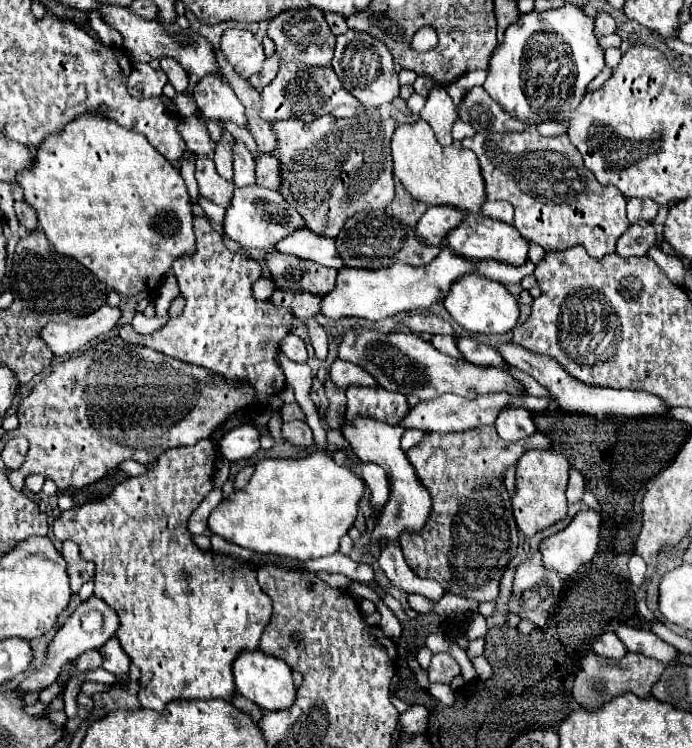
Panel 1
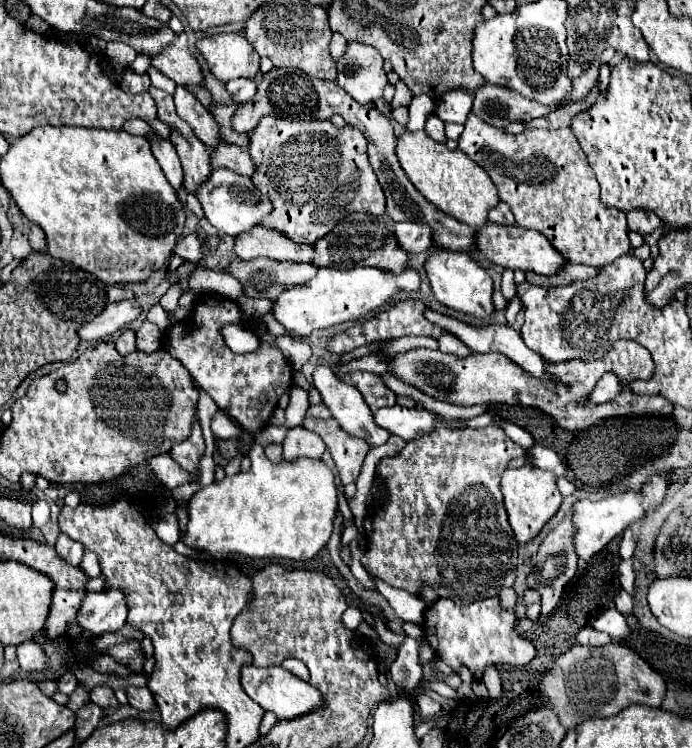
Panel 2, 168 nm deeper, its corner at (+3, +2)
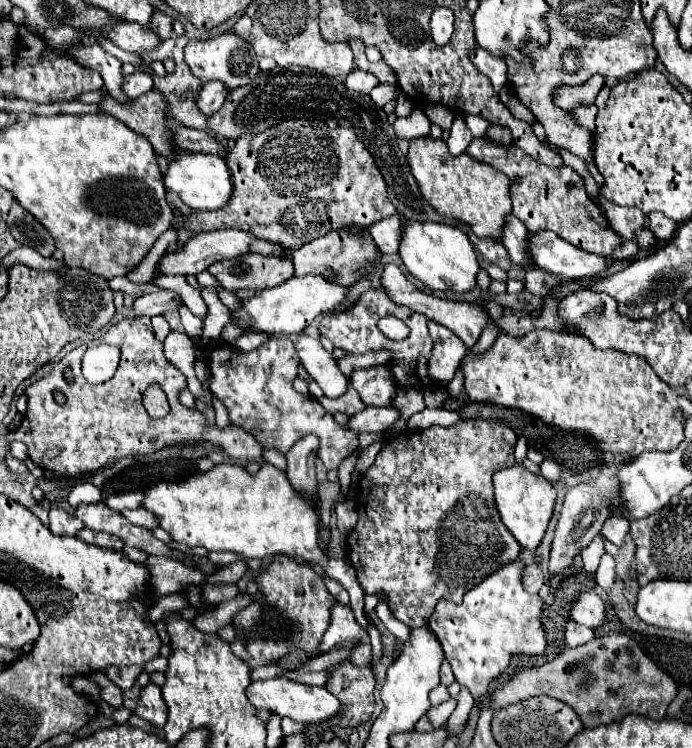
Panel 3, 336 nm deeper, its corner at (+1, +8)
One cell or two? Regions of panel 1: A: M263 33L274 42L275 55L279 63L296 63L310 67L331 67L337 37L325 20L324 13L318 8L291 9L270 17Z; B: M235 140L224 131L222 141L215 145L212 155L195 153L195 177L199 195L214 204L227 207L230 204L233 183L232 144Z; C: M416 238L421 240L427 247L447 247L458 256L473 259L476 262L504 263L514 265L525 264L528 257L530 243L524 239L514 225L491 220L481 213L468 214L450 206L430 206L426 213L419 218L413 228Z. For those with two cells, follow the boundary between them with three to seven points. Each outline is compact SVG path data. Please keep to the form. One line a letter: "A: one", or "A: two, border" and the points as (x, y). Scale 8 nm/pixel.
A: one
B: two, border (211, 155), (215, 171), (225, 179), (232, 181)
C: two, border (465, 215), (460, 223), (445, 237), (444, 245)

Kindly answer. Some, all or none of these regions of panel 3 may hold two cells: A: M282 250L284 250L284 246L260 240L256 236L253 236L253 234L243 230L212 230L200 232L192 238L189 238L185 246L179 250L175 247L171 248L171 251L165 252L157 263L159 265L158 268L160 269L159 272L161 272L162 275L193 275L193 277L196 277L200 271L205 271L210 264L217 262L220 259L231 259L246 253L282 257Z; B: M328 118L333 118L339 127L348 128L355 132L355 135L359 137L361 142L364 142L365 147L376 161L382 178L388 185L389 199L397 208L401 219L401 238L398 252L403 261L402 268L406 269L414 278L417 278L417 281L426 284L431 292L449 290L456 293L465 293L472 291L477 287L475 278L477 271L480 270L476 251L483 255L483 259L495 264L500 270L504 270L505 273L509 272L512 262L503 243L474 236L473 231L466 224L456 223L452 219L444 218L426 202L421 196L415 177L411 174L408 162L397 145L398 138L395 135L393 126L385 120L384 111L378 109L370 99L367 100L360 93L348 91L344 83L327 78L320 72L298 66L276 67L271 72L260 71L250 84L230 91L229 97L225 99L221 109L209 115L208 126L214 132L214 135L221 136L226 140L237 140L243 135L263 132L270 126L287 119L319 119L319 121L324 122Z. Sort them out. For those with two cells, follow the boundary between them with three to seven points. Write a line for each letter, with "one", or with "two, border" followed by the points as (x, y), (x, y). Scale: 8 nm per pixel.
A: one
B: two, border (400, 217), (447, 222), (454, 225), (467, 236), (470, 244), (476, 250)

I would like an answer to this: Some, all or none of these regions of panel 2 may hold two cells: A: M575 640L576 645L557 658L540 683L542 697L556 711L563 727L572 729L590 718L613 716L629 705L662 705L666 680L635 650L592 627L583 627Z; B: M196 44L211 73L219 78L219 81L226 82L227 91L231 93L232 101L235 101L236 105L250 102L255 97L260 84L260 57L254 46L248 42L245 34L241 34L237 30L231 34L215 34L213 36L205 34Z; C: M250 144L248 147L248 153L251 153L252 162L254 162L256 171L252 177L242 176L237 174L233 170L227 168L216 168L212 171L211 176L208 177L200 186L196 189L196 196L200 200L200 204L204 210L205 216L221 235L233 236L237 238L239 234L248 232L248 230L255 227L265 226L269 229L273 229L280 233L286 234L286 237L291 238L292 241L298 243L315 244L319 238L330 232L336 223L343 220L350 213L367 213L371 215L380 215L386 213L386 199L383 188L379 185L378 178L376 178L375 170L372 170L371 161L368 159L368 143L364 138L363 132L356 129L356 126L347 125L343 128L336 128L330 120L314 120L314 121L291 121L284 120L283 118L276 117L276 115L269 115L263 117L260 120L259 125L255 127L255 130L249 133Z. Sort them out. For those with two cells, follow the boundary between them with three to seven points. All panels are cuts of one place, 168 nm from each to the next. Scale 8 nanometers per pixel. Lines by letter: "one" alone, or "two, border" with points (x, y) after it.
A: two, border (614, 641), (598, 646), (576, 645)
B: two, border (259, 76), (233, 78), (226, 82)
C: two, border (251, 177), (250, 179), (254, 185), (270, 199), (273, 206), (272, 210), (260, 224)

